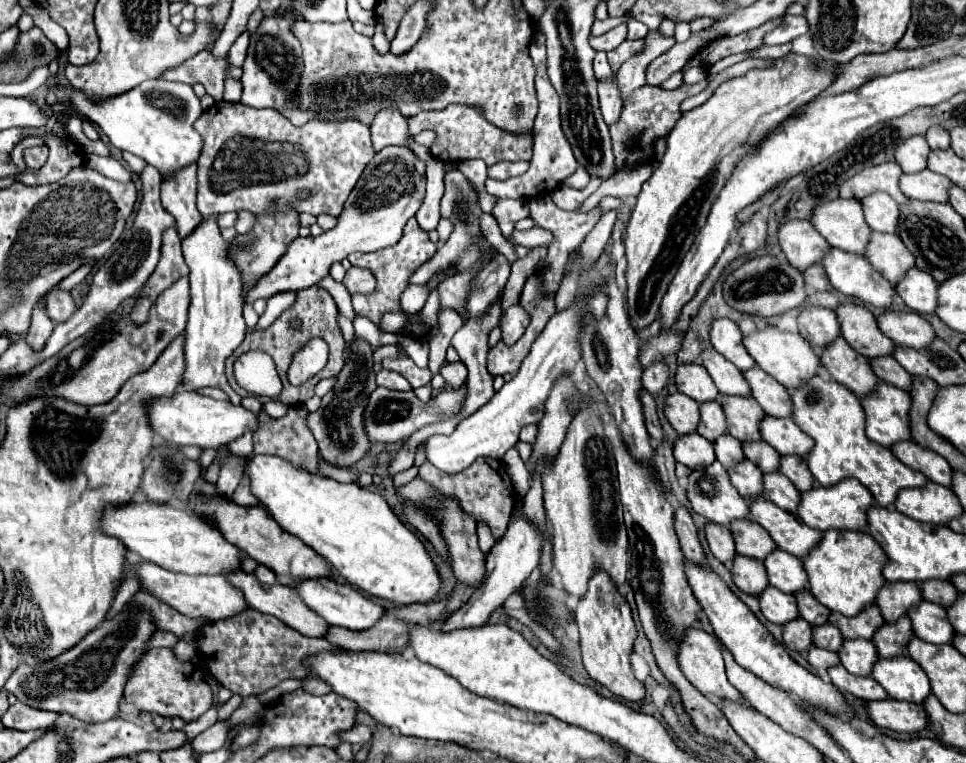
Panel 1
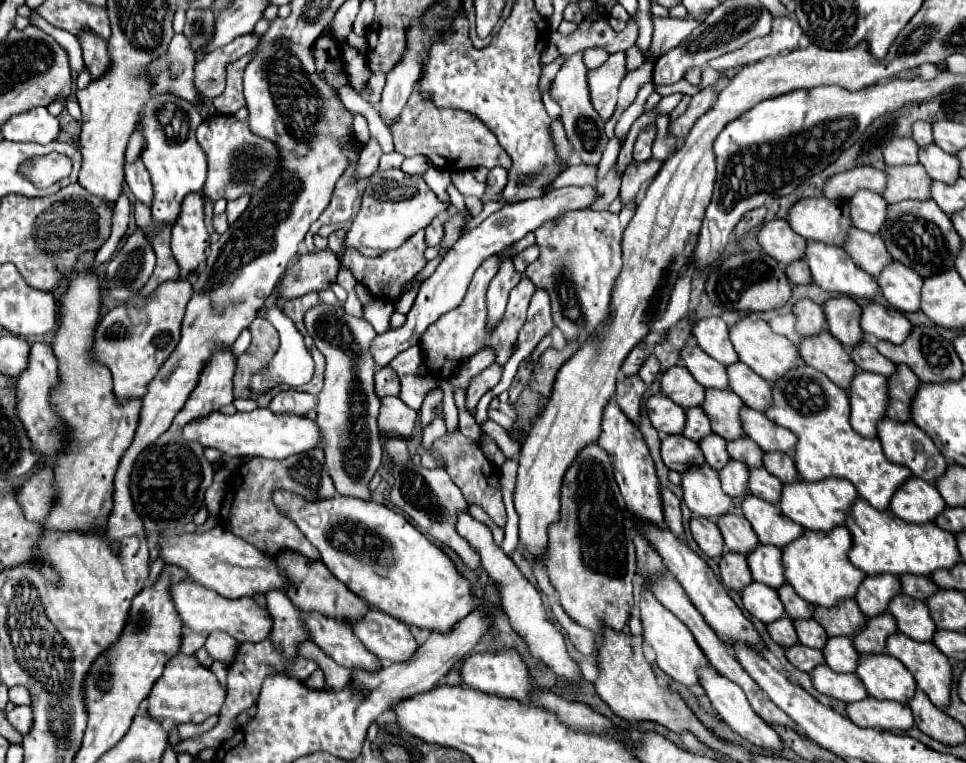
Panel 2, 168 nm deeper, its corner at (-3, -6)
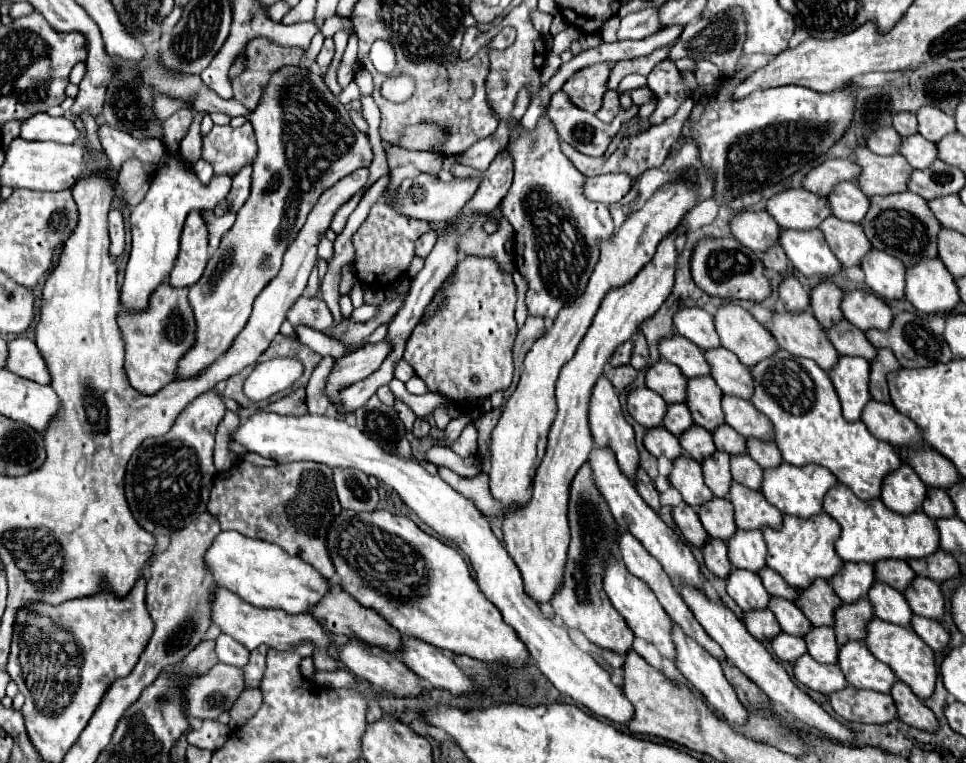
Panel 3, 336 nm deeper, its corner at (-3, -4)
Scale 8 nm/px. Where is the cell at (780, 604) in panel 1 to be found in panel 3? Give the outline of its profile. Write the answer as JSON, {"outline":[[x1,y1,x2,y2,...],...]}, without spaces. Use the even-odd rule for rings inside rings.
{"outline":[[734,568,730,578,728,578,728,586,726,586,730,598,744,610,744,612,752,612,752,610,766,610,770,604,770,594,766,592,764,584,760,582,758,574,750,574,750,570,738,570]]}

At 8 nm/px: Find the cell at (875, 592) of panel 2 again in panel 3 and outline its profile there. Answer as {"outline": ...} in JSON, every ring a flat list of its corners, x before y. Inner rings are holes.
{"outline":[[848,562,844,570,830,580,830,584,842,602,858,602,860,598,868,596,874,580,874,566,854,566]]}

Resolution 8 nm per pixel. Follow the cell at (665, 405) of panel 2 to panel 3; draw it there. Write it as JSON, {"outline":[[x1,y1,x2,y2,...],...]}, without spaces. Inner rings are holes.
{"outline":[[636,388,628,394,628,412,644,428,658,428,666,416,668,404,650,388]]}

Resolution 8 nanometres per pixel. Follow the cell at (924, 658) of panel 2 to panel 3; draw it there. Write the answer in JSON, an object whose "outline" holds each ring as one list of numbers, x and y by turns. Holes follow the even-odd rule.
{"outline":[[880,618,872,620,868,624,868,638,866,638,866,646,870,648,870,652,886,662,894,674,898,676,898,680,906,682,914,694,922,700,930,698,932,692,934,692,934,686,936,686,936,660,934,660,934,650,922,642,922,638,918,638,918,634,914,634,912,628,904,628,904,626,896,626,896,624,890,624,890,622,884,622]]}

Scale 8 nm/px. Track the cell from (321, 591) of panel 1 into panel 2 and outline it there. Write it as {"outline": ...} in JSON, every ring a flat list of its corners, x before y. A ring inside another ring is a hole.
{"outline":[[370,608,362,620,348,626,360,642,386,664,406,662,418,650,410,628,380,610]]}

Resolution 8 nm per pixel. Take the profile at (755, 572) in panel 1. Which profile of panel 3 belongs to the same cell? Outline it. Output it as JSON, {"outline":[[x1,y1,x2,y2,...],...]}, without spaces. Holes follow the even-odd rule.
{"outline":[[708,538,706,546,704,546,704,560,706,560,706,566,708,566,708,570,712,574,716,574,716,576,720,576,724,580,730,576,732,562,728,558,728,546,726,546,726,542]]}

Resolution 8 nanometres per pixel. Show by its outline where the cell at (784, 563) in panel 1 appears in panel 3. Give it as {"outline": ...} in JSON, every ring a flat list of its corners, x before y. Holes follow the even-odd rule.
{"outline":[[738,530,728,540,728,556,734,568,760,572,766,568,766,540,760,530]]}

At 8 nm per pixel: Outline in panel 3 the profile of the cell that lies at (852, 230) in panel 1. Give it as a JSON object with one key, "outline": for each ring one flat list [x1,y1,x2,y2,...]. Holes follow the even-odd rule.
{"outline":[[790,188,790,190,784,190,776,196,772,196,768,200,768,208,766,208,774,220,784,228,784,230,814,230,822,224,824,218,832,216,830,212,830,204,824,196,818,196,818,194,812,194,804,188]]}

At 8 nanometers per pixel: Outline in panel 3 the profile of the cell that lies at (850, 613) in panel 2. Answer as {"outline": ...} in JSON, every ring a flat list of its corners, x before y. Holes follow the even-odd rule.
{"outline":[[818,580,800,592,796,604,814,626,834,626,834,610,842,606,842,600,836,596,828,582]]}

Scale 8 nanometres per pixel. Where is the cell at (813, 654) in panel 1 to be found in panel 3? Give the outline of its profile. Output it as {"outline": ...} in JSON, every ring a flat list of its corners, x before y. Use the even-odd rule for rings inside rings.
{"outline":[[778,634,774,640,772,640,772,648,774,648,774,654,780,658,780,660,786,660,786,662,796,662,802,654,806,654,806,642,798,636,790,636,790,634]]}

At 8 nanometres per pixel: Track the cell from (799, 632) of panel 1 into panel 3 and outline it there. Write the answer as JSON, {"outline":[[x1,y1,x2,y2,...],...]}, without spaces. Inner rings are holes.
{"outline":[[754,610,754,612,746,612,744,614,744,624,748,628,748,632,754,638,762,638,762,640,772,640,776,638,776,634,782,632,776,616,770,610]]}

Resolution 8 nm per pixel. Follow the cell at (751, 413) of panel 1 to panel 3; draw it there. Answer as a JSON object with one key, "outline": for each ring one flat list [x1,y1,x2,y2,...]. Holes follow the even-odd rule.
{"outline":[[700,376,688,380,688,398,686,404,692,412,694,424,716,430,724,424,724,410,722,410,722,390,714,382,712,376]]}

